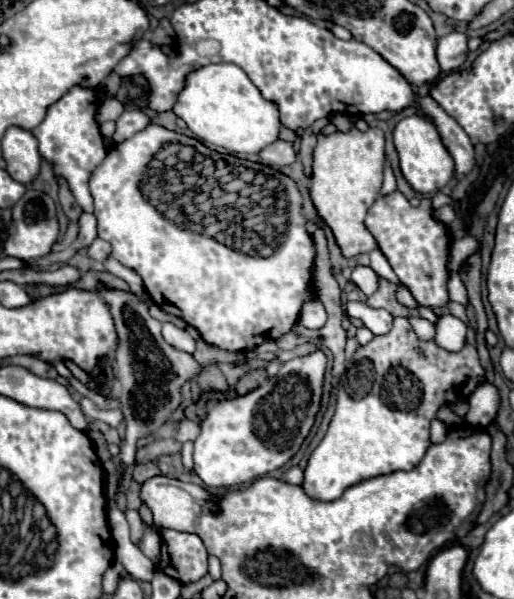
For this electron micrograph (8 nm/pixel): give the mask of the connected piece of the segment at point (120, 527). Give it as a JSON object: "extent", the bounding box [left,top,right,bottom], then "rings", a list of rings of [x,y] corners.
{"extent":[109,506,151,580],"rings":[[[113,506],[109,510],[109,524],[115,538],[115,556],[123,564],[123,568],[135,578],[135,580],[147,580],[151,578],[151,560],[131,542],[129,536],[129,524],[125,520],[125,514]]]}

